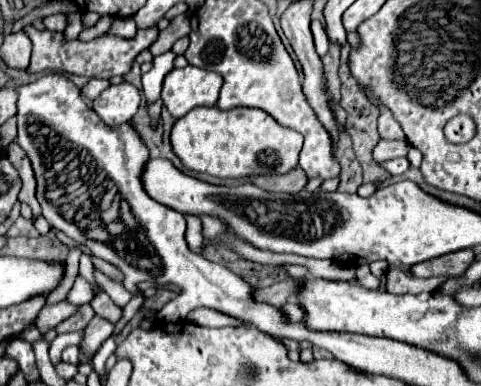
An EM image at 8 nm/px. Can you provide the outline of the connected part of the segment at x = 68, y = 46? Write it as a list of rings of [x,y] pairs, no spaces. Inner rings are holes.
[[[32,23],[26,25],[22,31],[30,37],[30,41],[34,45],[32,47],[32,61],[28,65],[28,73],[38,73],[38,71],[50,69],[54,73],[74,73],[74,75],[102,77],[102,79],[110,79],[114,75],[126,75],[132,69],[136,55],[140,51],[148,49],[158,37],[156,29],[148,29],[148,31],[138,29],[138,35],[134,39],[103,34],[86,43],[86,41],[80,41],[80,39],[66,41],[64,33],[54,33],[54,31],[48,31],[48,29],[38,31]]]

